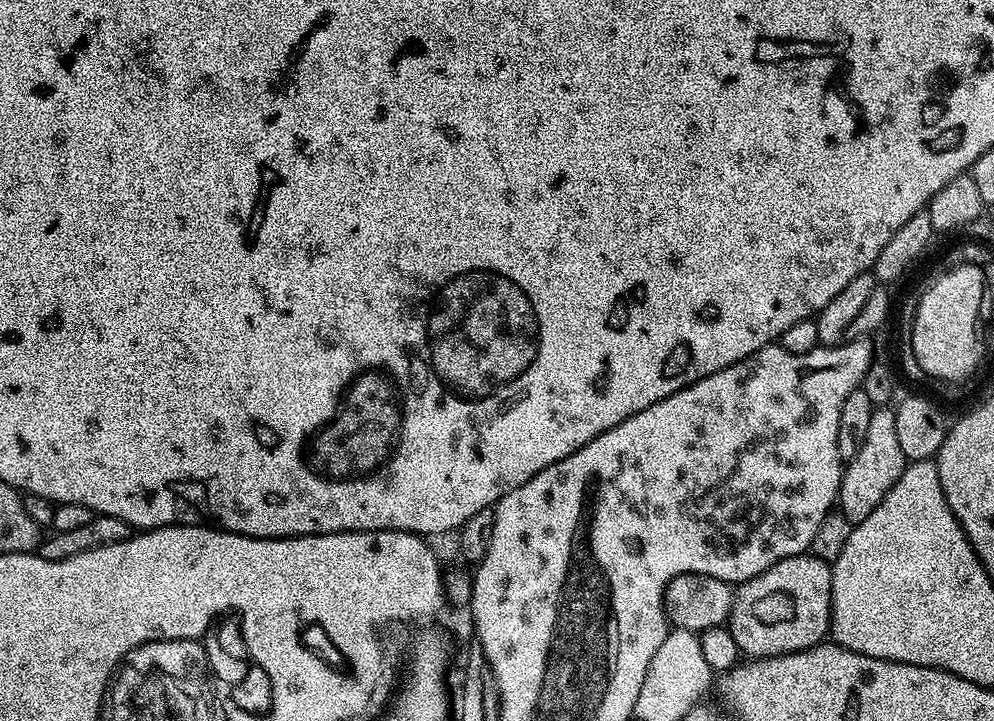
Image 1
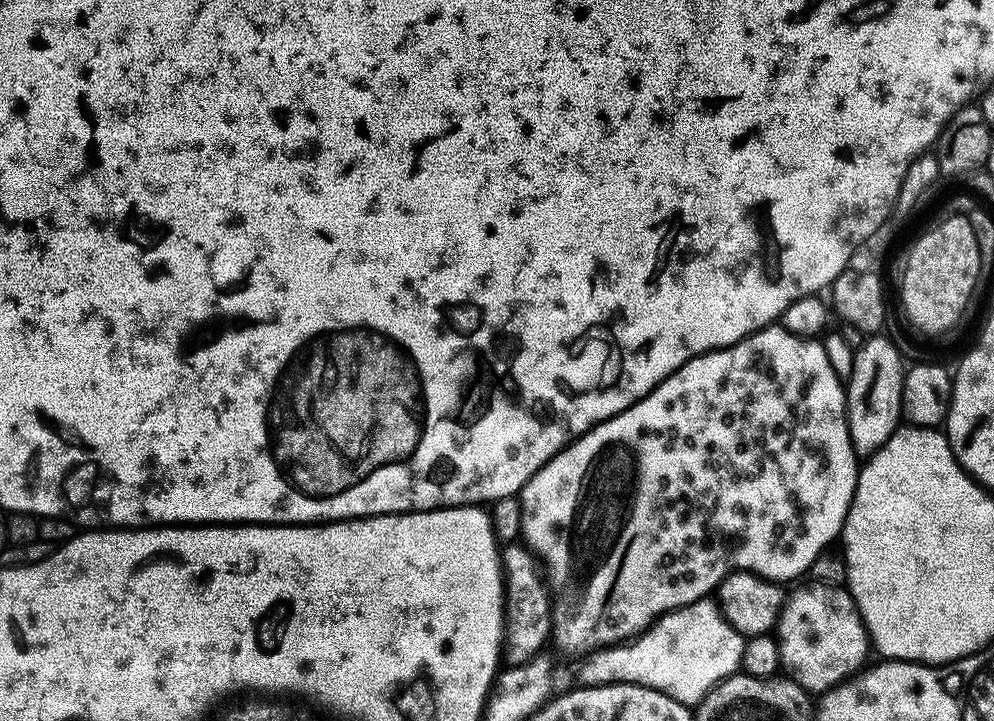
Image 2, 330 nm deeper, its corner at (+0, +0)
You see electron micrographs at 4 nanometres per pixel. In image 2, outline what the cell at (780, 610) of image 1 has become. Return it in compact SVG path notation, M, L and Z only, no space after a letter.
M812 584L808 588L800 588L791 593L778 621L778 643L780 649L780 663L783 671L791 679L804 687L809 694L825 694L834 688L839 688L849 678L855 677L864 663L867 665L870 641L868 631L852 601L852 595L844 588L827 588L821 584Z

